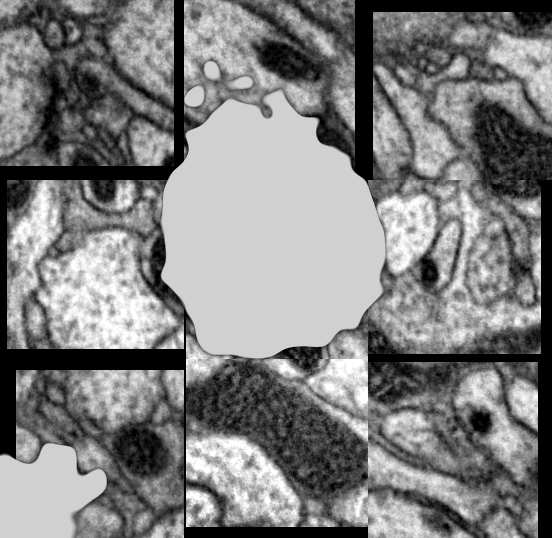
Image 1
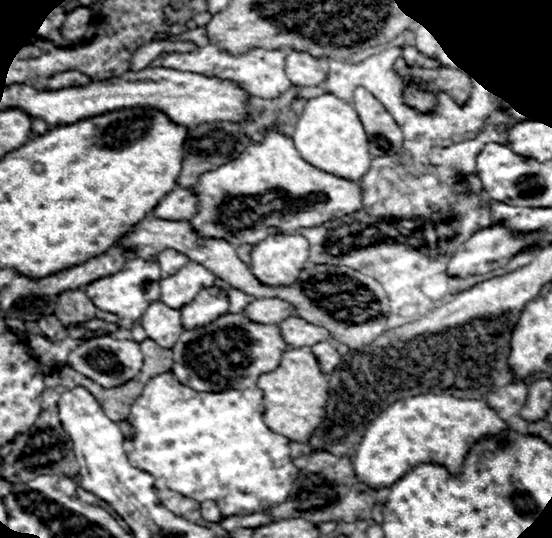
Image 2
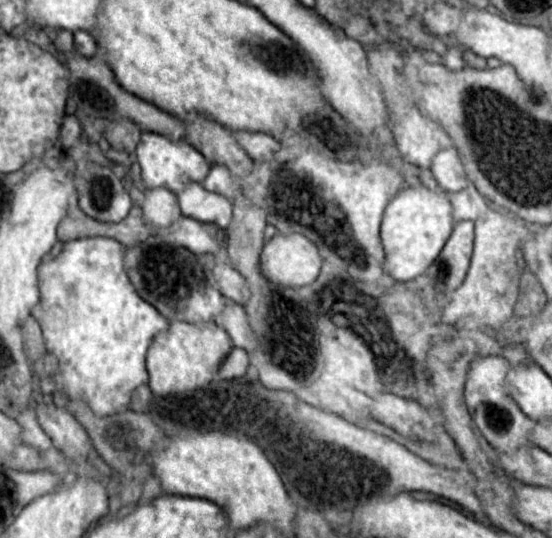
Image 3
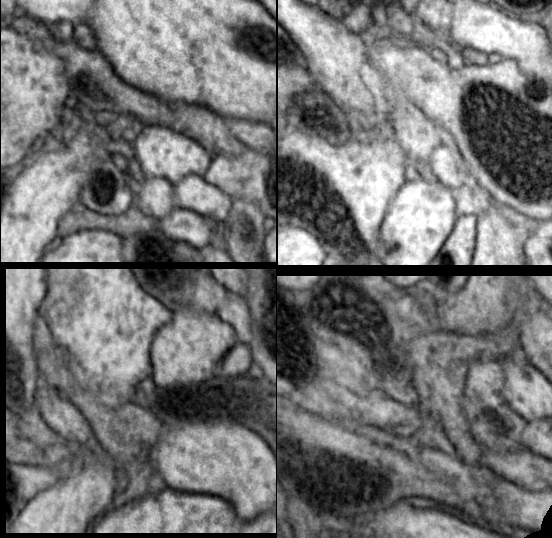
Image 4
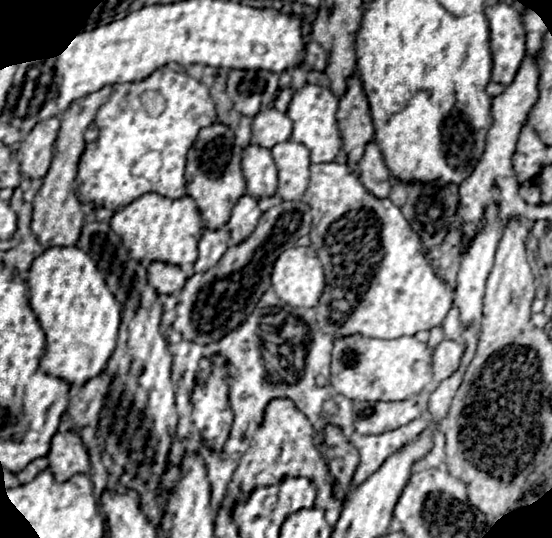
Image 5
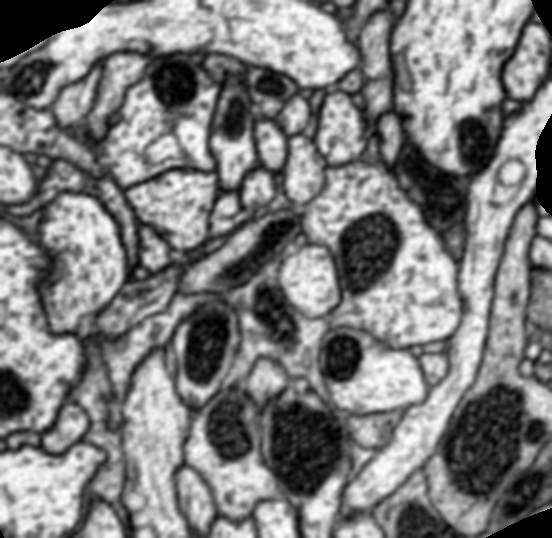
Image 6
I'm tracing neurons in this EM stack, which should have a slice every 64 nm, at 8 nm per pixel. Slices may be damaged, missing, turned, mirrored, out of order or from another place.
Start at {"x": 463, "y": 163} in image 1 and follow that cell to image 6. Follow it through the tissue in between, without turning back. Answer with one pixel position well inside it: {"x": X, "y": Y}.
{"x": 434, "y": 368}

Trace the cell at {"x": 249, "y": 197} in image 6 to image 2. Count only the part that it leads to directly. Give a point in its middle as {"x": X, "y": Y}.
{"x": 271, "y": 311}

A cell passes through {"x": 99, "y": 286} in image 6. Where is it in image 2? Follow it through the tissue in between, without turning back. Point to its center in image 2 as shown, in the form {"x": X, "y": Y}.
{"x": 443, "y": 428}

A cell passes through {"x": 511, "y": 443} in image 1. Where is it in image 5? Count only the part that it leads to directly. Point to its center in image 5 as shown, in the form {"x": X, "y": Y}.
{"x": 260, "y": 515}

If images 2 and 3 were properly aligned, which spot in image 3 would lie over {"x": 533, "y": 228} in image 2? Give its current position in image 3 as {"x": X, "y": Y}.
{"x": 466, "y": 447}

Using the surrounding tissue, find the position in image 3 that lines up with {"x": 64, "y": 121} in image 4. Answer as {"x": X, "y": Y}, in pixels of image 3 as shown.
{"x": 63, "y": 128}

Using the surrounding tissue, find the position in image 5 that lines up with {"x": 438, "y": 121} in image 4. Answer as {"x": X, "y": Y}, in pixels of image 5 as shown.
{"x": 481, "y": 333}

